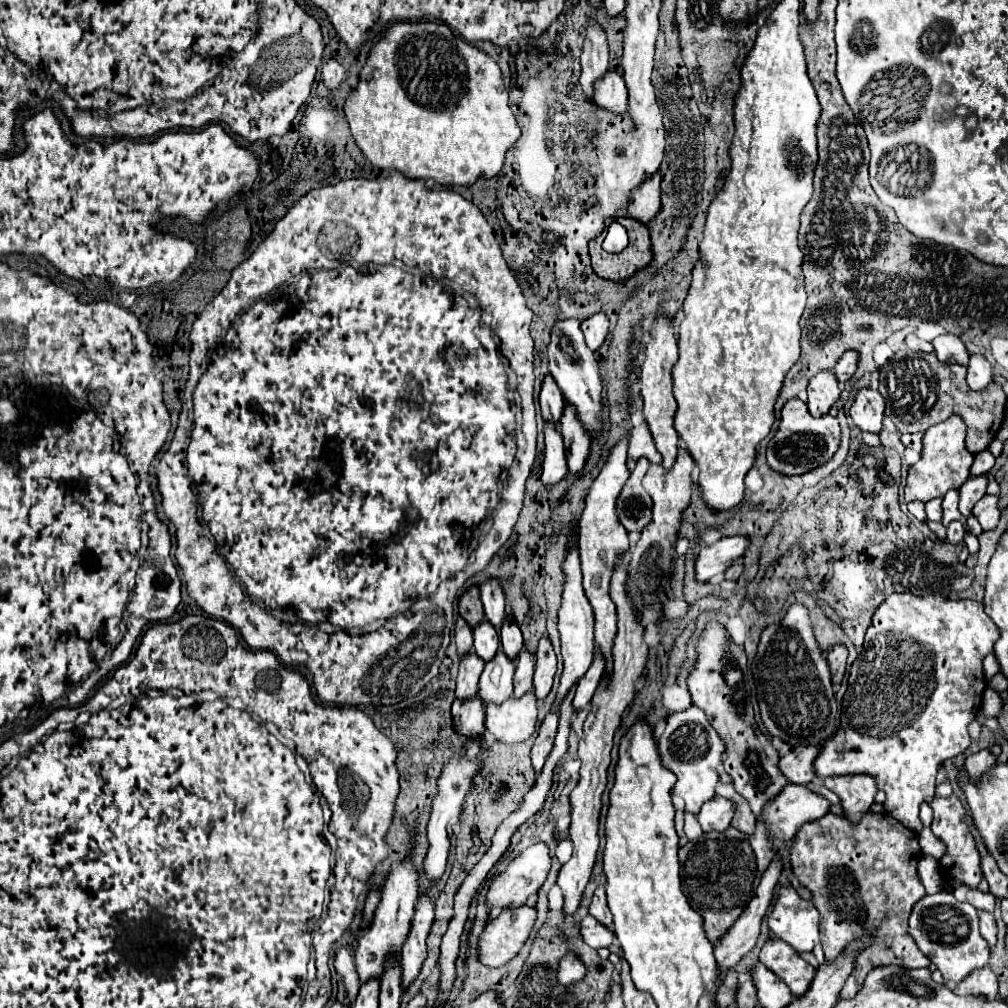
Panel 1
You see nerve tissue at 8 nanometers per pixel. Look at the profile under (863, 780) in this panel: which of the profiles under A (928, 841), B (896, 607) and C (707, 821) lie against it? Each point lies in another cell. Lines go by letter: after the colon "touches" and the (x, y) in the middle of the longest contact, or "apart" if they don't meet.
A: apart
B: touches (856, 773)
C: apart

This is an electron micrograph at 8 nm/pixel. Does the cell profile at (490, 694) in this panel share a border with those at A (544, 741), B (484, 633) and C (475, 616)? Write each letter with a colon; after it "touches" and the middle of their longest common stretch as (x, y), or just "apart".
A: apart
B: touches (494, 656)
C: apart

